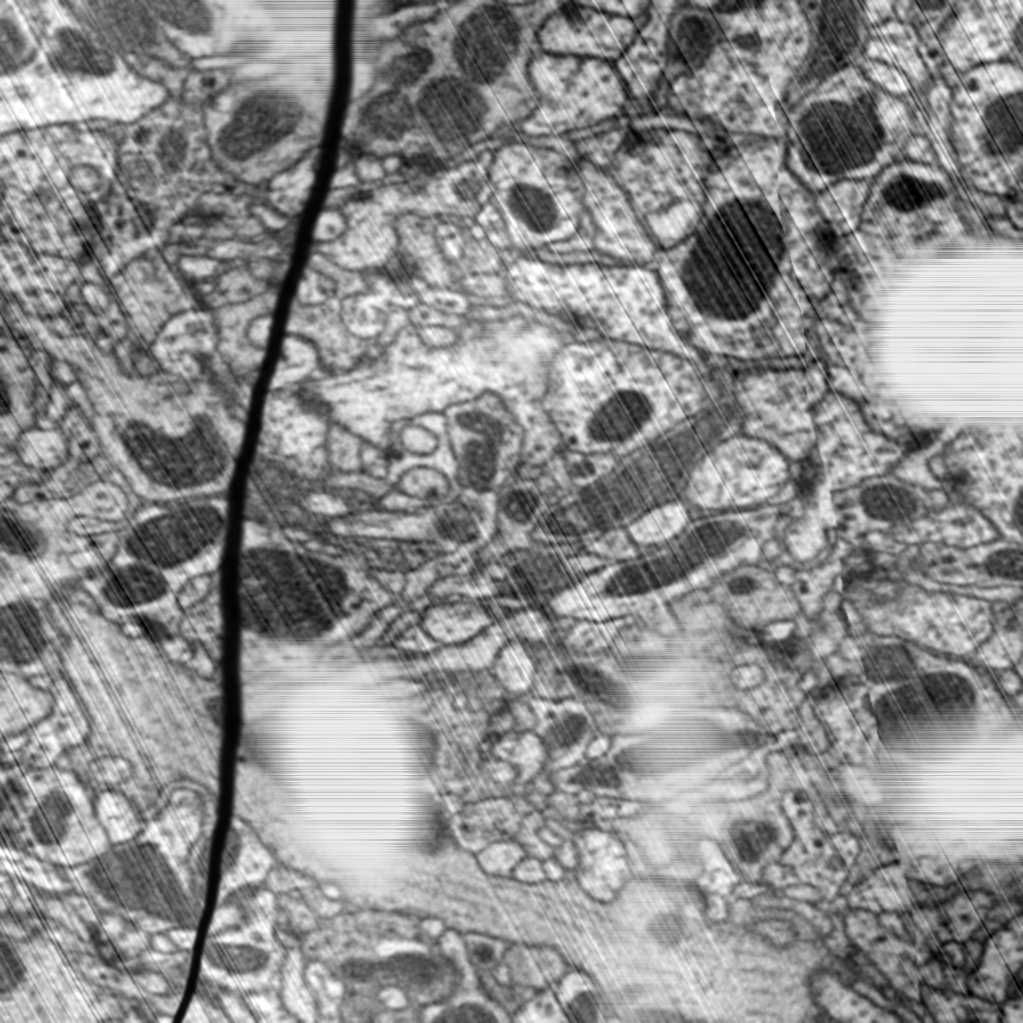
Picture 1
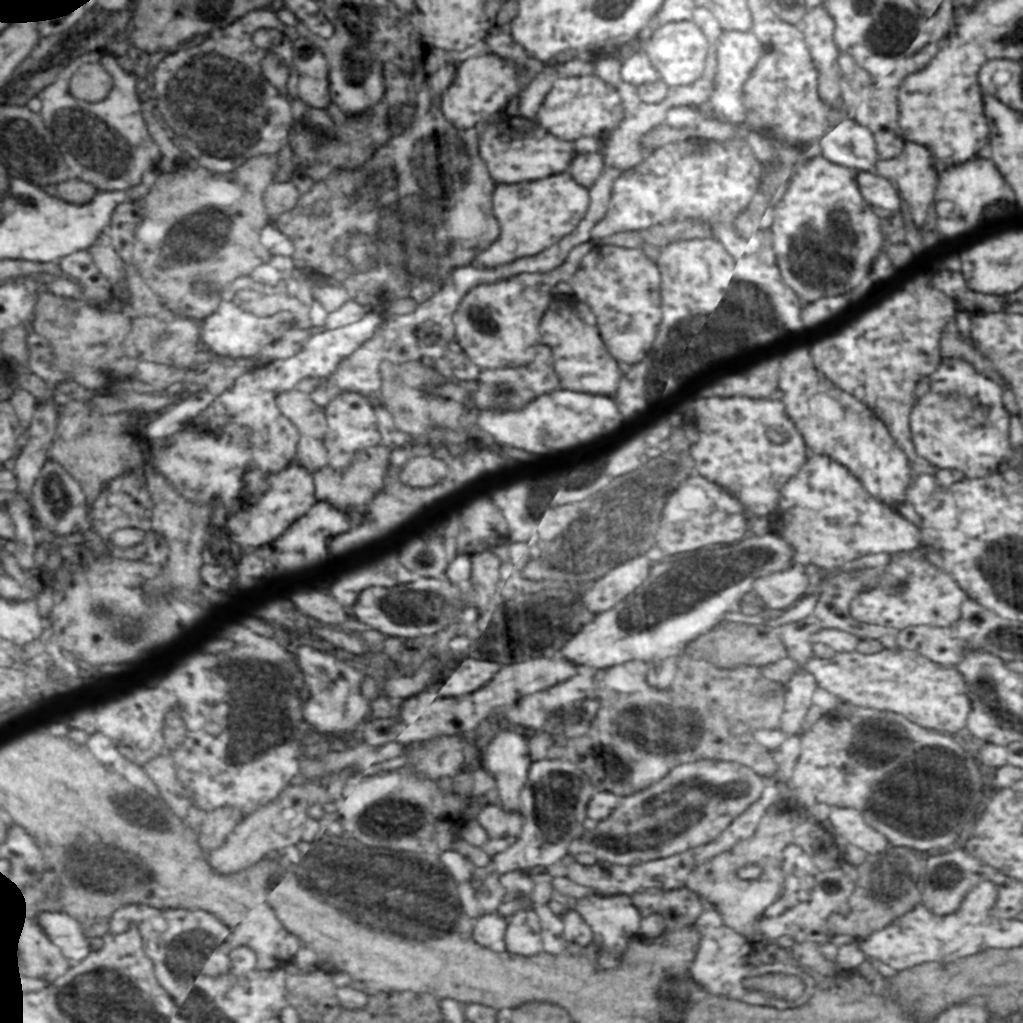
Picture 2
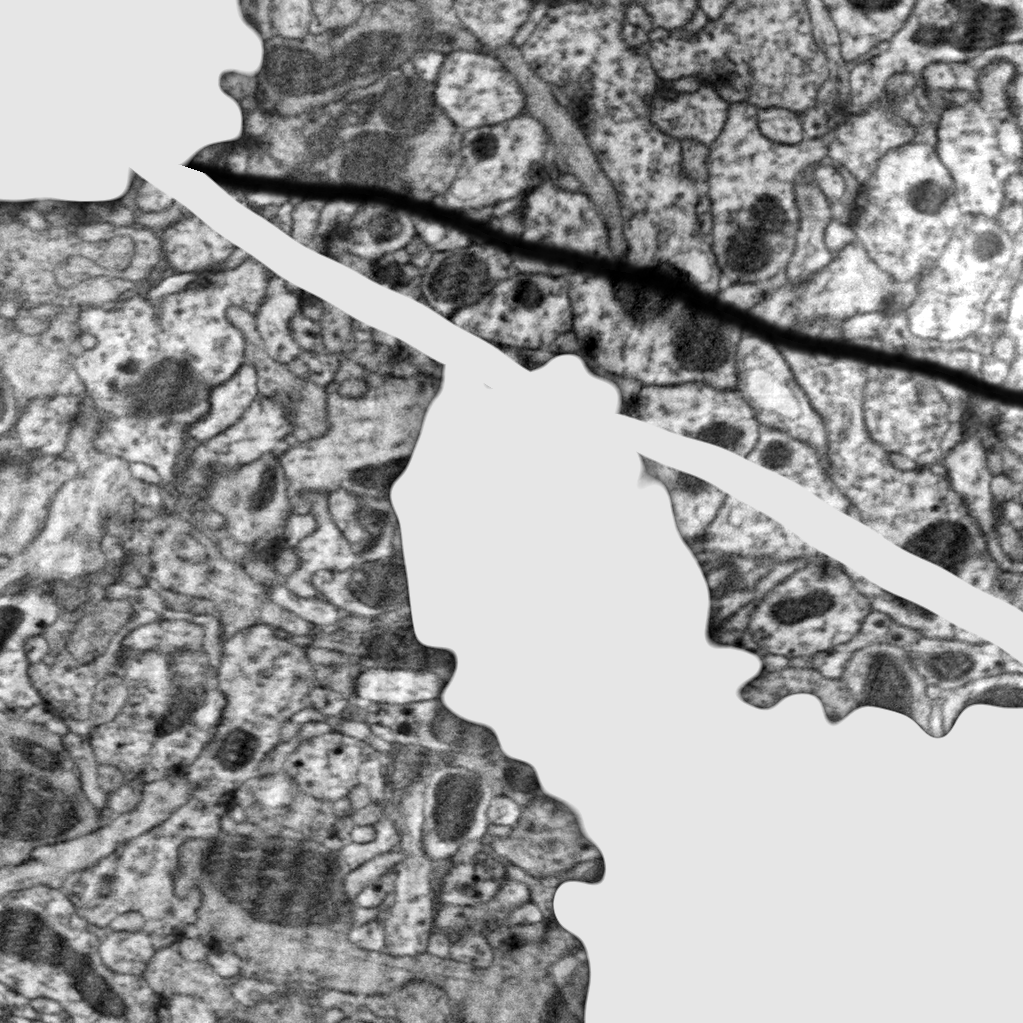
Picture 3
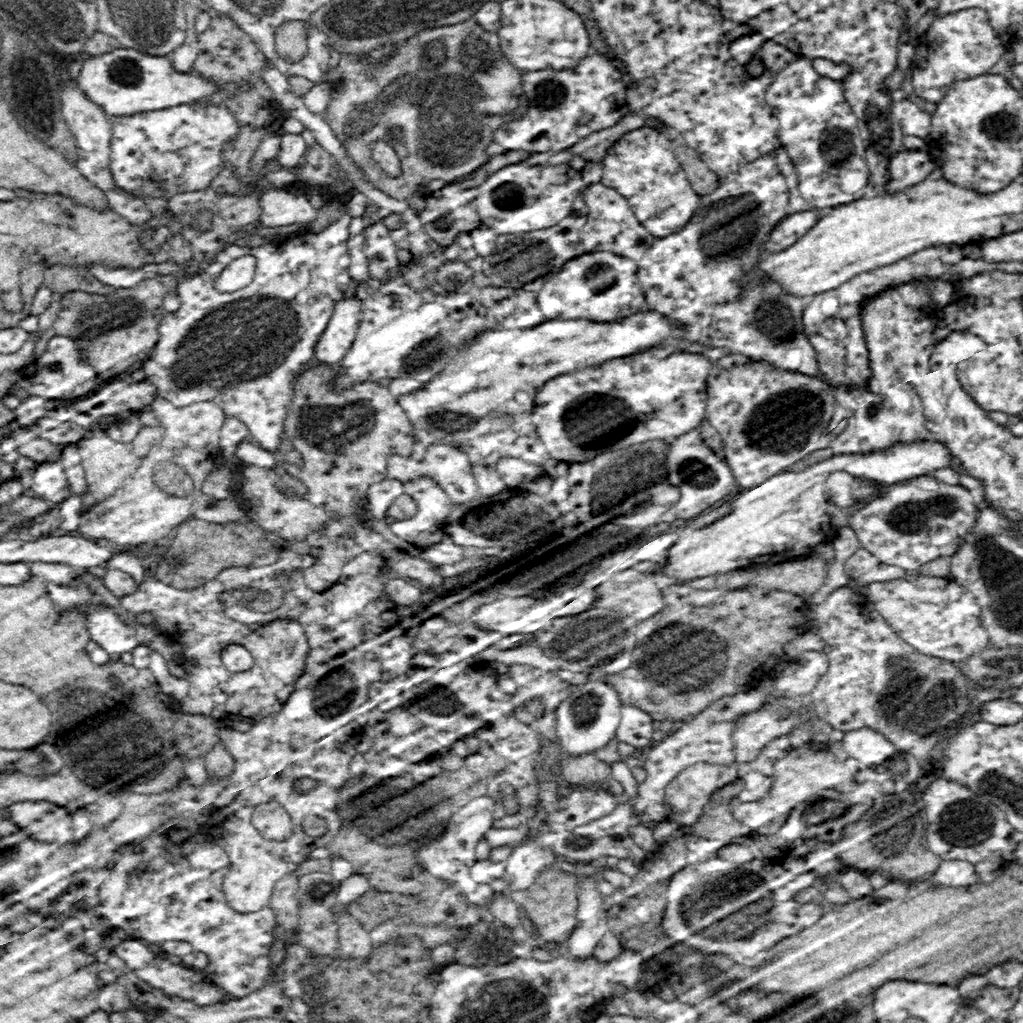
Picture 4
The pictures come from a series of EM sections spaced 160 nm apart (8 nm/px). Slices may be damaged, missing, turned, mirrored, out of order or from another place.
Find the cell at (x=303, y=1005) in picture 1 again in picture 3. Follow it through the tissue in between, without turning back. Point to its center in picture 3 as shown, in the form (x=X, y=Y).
(x=192, y=1022)

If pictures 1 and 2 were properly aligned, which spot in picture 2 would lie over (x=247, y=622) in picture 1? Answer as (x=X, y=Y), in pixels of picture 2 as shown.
(x=226, y=722)

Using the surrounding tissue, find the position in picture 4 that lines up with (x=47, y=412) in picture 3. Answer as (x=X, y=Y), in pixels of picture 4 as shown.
(x=137, y=369)

